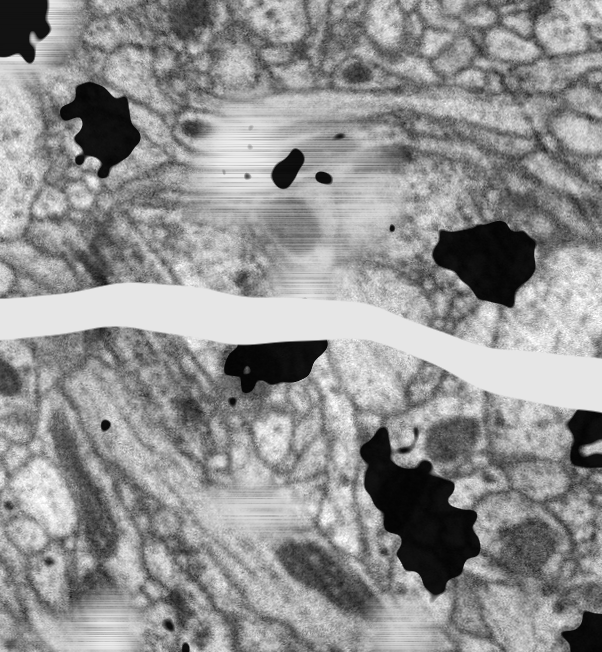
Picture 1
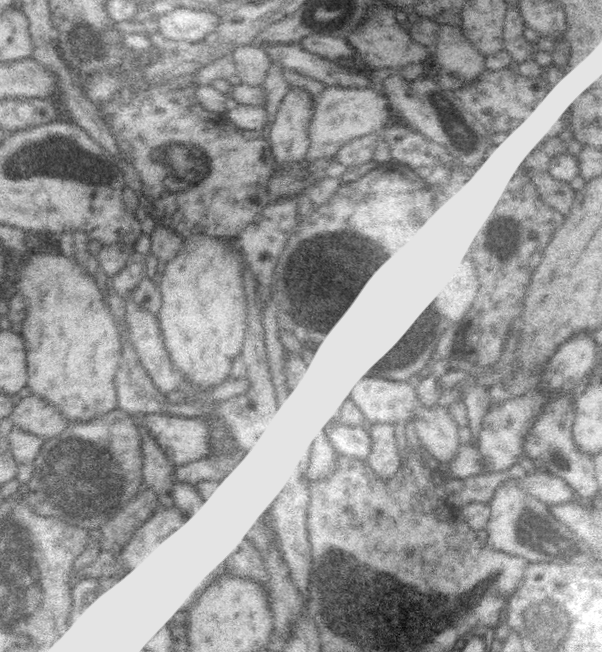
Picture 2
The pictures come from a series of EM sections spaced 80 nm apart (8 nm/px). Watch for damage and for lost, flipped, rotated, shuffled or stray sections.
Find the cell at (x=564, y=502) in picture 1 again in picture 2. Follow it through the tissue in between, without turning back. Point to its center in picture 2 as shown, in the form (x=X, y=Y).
(x=24, y=447)

